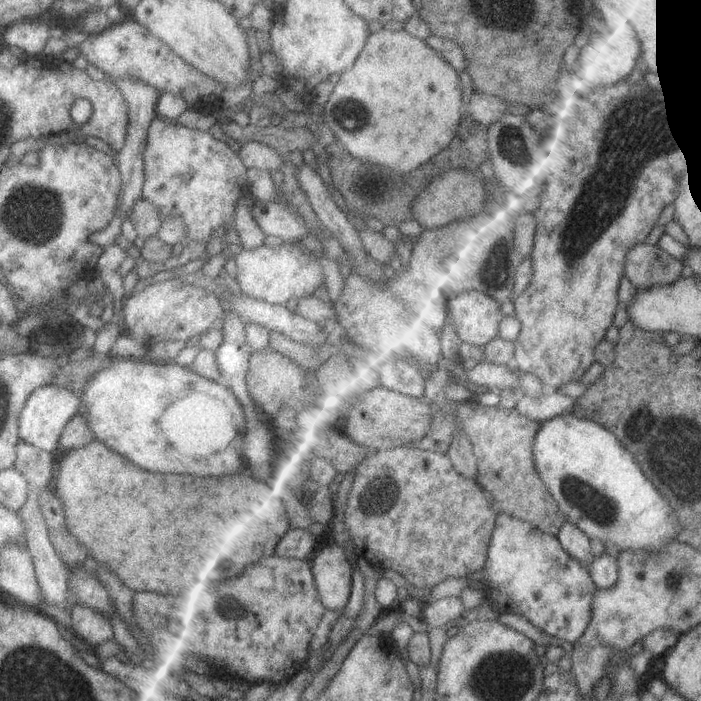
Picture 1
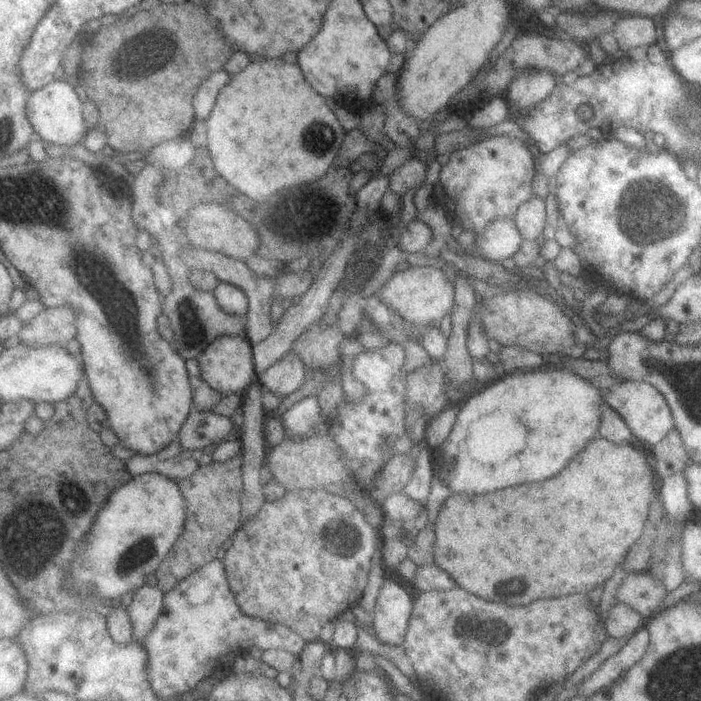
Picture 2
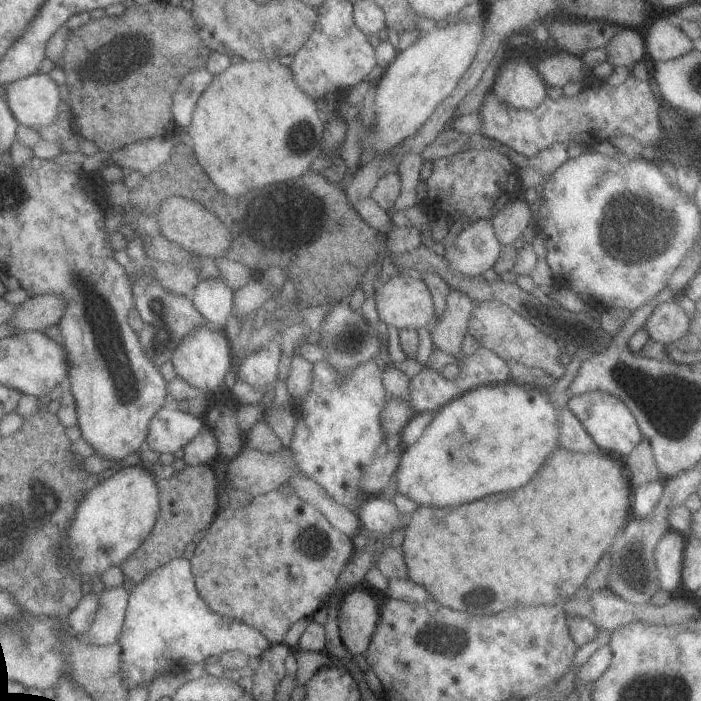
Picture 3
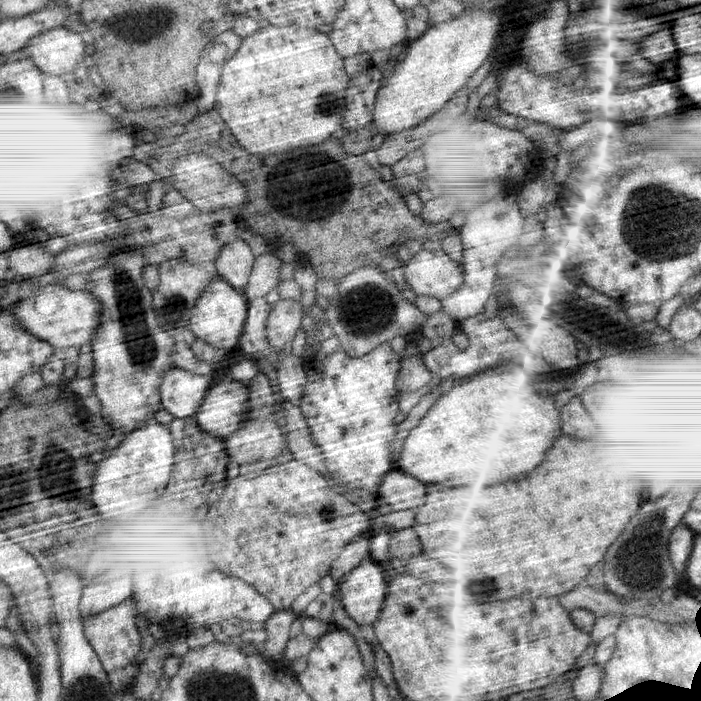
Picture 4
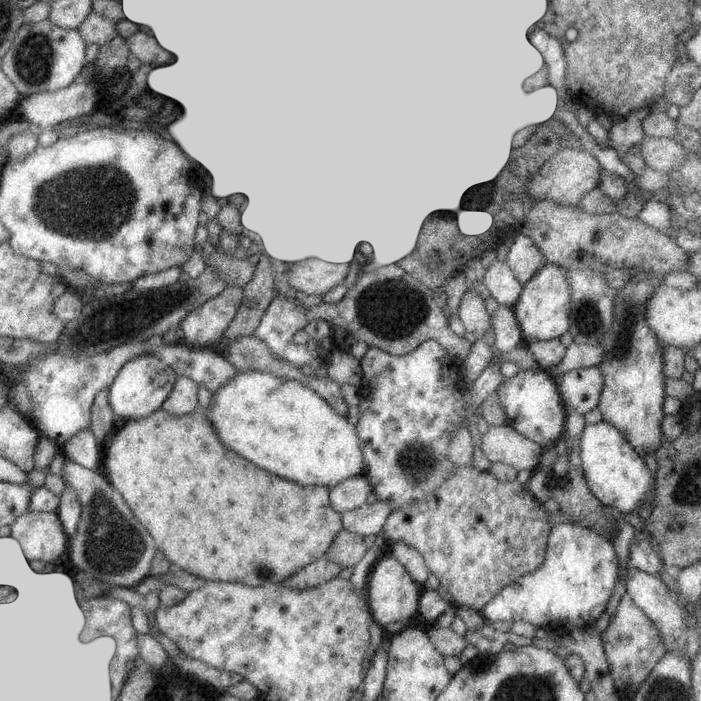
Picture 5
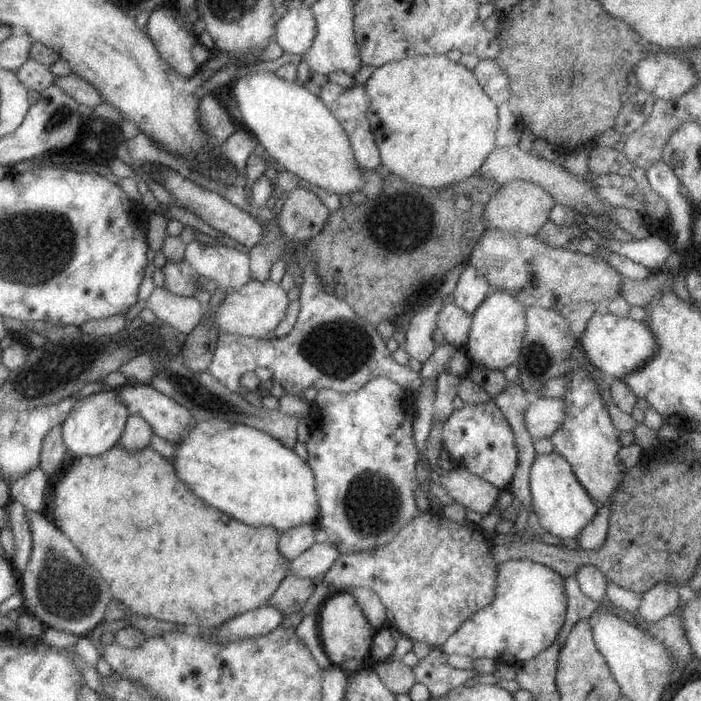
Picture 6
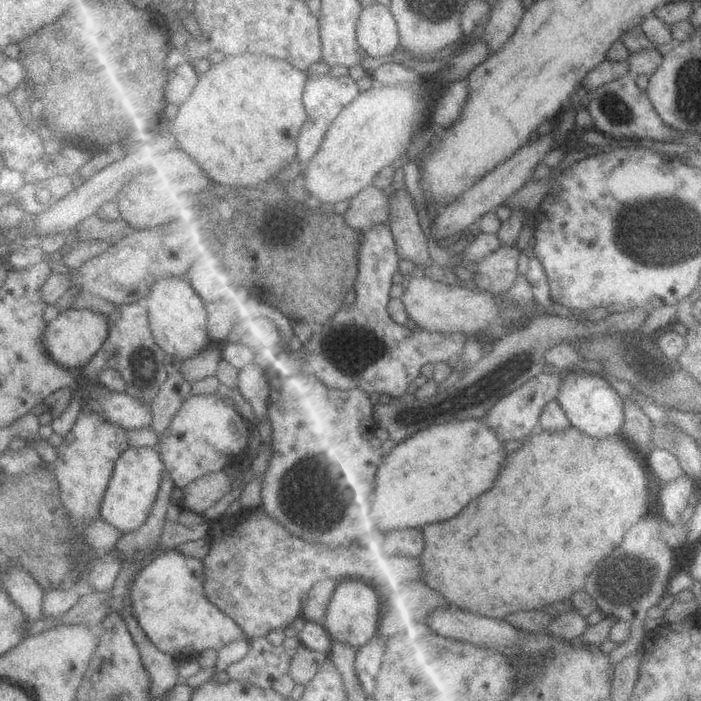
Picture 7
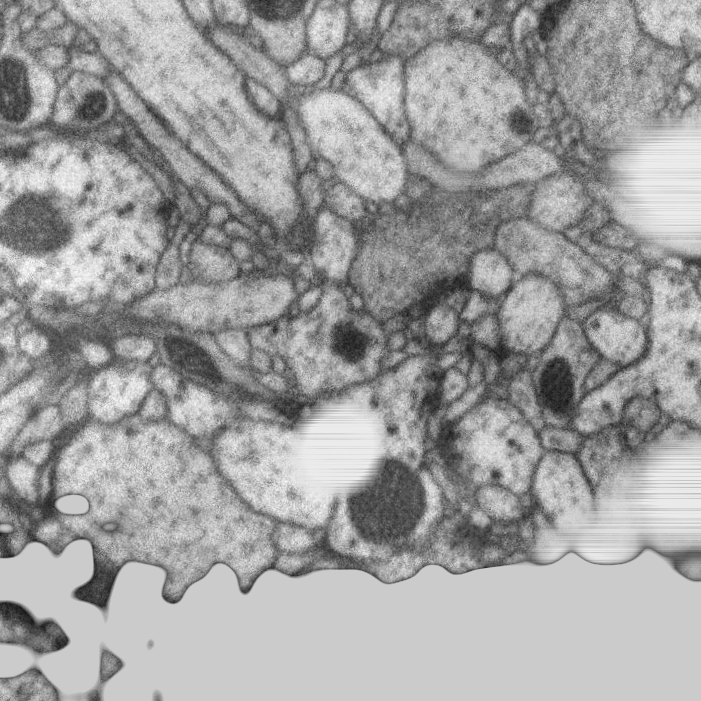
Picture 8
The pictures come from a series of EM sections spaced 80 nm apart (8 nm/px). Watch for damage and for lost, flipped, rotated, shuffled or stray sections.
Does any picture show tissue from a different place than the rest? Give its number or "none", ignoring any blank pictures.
none

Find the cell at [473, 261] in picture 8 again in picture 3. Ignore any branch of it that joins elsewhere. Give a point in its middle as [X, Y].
[213, 299]

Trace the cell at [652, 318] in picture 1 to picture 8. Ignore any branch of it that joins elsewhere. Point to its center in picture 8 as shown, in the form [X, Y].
[617, 338]

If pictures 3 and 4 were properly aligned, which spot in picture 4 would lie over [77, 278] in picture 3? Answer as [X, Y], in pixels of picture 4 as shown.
[100, 236]

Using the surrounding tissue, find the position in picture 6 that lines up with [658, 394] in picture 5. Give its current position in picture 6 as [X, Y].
[607, 427]

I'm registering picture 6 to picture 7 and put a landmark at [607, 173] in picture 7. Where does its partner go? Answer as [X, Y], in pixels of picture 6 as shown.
[73, 186]

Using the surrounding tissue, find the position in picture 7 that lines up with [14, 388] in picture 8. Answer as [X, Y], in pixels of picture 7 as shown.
[689, 394]

